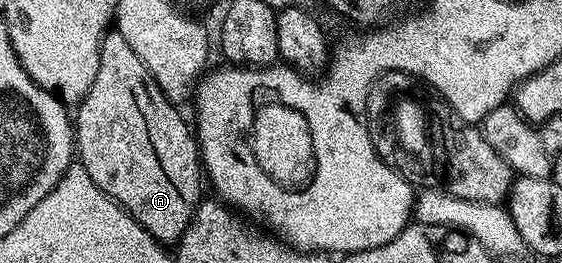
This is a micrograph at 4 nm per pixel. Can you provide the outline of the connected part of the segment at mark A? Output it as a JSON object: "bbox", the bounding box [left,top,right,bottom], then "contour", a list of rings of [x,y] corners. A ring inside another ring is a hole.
{"bbox":[75,32,203,242],"contour":[[[110,32],[102,37],[95,84],[91,84],[87,96],[81,99],[76,110],[75,154],[87,176],[91,176],[93,183],[118,206],[122,206],[141,227],[151,232],[156,242],[180,242],[198,202],[203,198],[203,166],[199,161],[197,139],[190,123],[188,126],[184,116],[177,111],[180,109],[163,96],[143,60],[135,56],[131,44],[127,44],[121,34]]]}

